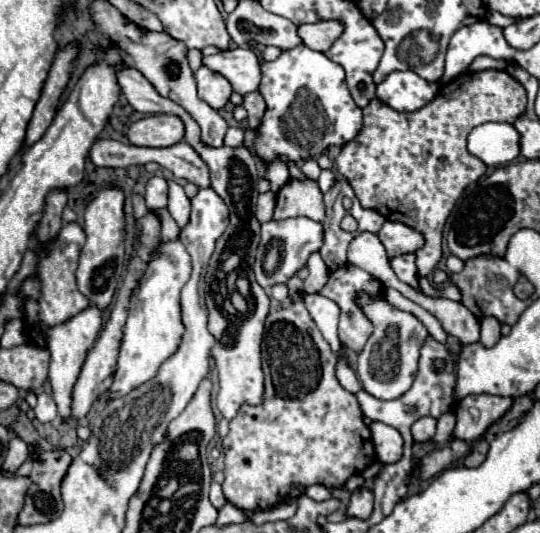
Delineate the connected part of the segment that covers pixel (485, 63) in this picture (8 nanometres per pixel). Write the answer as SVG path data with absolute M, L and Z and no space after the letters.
M478 57L474 59L474 63L470 65L470 71L484 71L484 69L506 69L508 63L500 61L500 59L492 59L492 57Z

